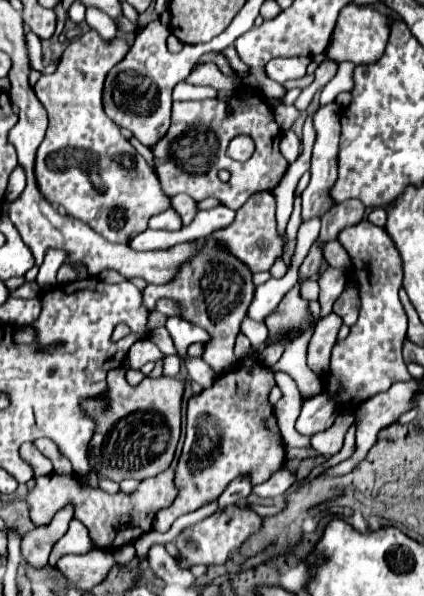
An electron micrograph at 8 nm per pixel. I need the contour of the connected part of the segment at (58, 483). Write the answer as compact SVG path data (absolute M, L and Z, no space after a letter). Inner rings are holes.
M169 467L167 471L163 471L155 477L143 479L133 493L119 491L119 493L111 495L99 487L89 487L77 475L49 473L43 477L35 477L35 487L31 491L27 491L23 501L29 505L29 515L31 515L31 521L35 527L49 525L53 515L59 509L73 505L73 519L81 521L87 527L95 549L117 551L125 545L135 543L141 535L149 533L157 511L169 507L175 501L177 487L175 487L173 479L175 479L175 471Z

